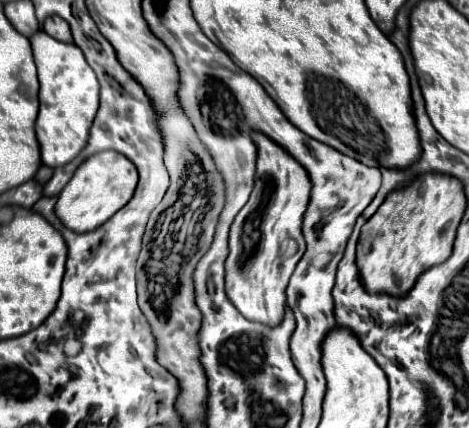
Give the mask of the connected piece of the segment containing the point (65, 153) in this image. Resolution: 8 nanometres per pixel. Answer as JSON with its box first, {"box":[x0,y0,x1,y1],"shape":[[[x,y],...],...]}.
{"box":[31,30,99,168],"shape":[[[39,30],[31,38],[33,56],[39,74],[39,118],[35,124],[41,144],[43,164],[57,168],[71,162],[87,144],[89,128],[99,108],[99,82],[93,68],[87,64],[81,48],[65,44]]]}

